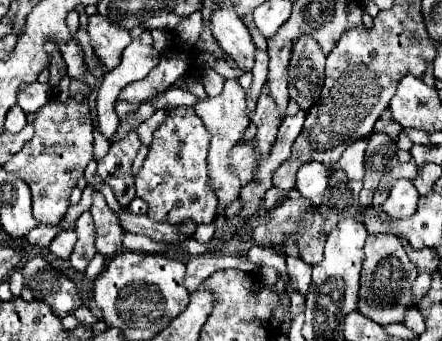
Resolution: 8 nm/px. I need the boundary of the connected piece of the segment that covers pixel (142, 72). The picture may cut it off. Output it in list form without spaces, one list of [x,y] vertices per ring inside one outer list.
[[[141,25],[131,29],[133,43],[123,51],[119,67],[103,75],[103,83],[99,87],[97,99],[97,115],[99,115],[99,131],[105,137],[111,137],[119,127],[119,117],[113,109],[121,89],[133,81],[143,79],[153,67],[159,63],[159,53],[151,45],[143,45],[139,35],[144,30]]]

